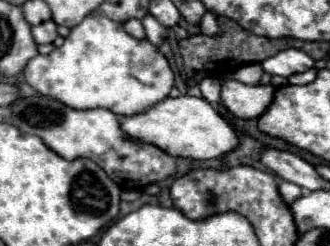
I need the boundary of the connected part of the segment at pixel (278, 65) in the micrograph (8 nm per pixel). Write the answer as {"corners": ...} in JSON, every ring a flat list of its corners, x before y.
{"corners":[[284,49,284,51,278,51,276,55,264,59,264,63,260,63,260,65,270,75,290,77,294,73,302,73,302,71,314,67,314,59,300,49]]}

